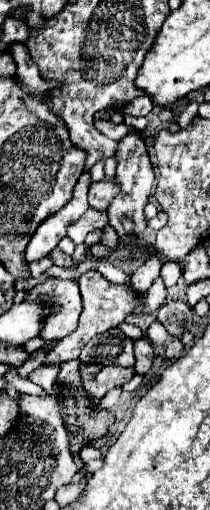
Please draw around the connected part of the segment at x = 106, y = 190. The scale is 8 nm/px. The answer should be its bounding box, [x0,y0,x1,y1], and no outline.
[89,178,121,210]

